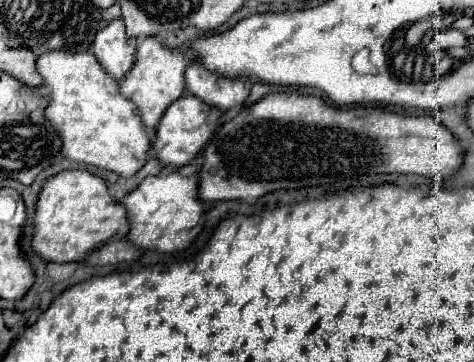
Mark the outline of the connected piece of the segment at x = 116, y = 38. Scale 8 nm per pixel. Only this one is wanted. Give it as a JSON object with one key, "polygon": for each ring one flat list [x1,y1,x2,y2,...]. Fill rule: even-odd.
{"polygon":[[118,18,96,34,90,50,98,56,98,62,106,68,106,72,110,72,116,80,122,80,134,66,136,38,126,36,124,22]]}

